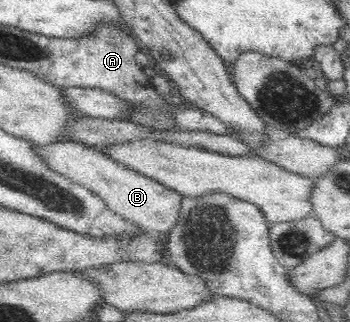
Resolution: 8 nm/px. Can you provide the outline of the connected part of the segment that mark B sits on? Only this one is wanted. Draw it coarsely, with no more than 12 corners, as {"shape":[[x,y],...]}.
{"shape":[[35,145],[53,172],[144,232],[175,226],[183,195],[96,147]]}

